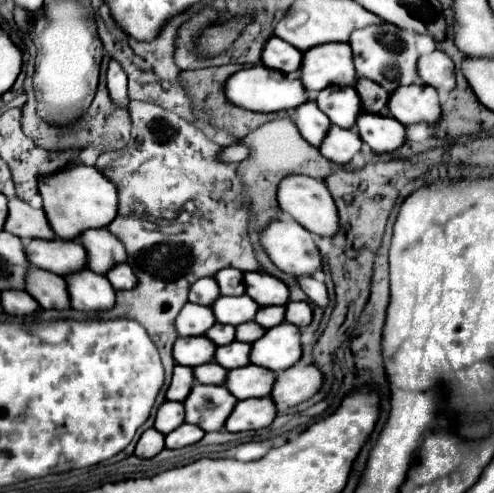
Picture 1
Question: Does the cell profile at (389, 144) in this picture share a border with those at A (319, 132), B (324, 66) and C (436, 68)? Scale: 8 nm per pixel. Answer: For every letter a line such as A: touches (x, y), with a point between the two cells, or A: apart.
A: apart
B: apart
C: apart

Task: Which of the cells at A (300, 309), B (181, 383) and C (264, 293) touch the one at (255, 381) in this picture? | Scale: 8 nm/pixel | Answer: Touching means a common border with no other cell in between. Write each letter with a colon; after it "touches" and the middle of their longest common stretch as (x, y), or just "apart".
A: apart
B: apart
C: apart

